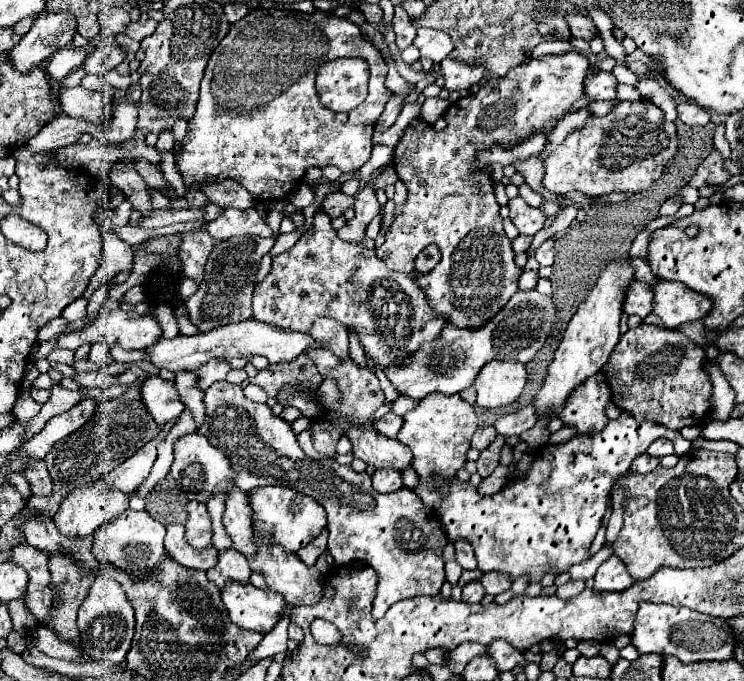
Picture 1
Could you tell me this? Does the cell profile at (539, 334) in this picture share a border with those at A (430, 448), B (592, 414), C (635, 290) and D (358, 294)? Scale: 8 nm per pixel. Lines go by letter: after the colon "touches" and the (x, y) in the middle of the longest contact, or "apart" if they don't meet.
A: touches (439, 393)
B: apart
C: apart
D: touches (418, 348)

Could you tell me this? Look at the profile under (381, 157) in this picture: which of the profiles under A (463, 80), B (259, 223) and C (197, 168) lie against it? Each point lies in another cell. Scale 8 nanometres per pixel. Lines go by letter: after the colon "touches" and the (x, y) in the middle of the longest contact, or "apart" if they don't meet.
A: apart
B: apart
C: touches (366, 161)

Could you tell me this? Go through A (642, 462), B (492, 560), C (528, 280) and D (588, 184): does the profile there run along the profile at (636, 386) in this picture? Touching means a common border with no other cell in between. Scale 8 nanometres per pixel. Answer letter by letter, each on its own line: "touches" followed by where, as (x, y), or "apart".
A: apart
B: touches (650, 420)
C: apart
D: apart

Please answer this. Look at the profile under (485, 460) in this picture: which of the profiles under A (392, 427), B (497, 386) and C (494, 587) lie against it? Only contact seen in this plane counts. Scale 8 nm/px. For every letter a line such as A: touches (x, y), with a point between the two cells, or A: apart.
A: apart
B: apart
C: apart

